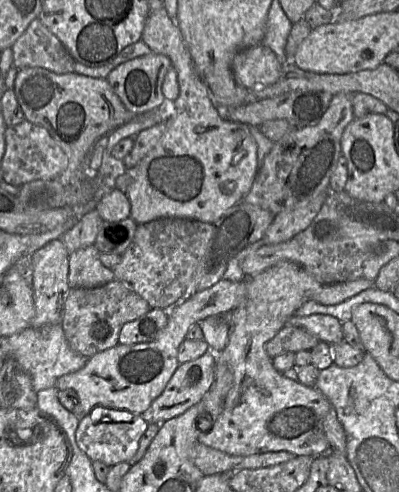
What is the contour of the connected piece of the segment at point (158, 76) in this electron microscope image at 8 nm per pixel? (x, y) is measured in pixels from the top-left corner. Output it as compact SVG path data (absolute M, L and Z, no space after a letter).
M151 53L121 63L109 73L106 80L132 114L144 115L164 106L162 85L171 67L171 60L167 56Z

